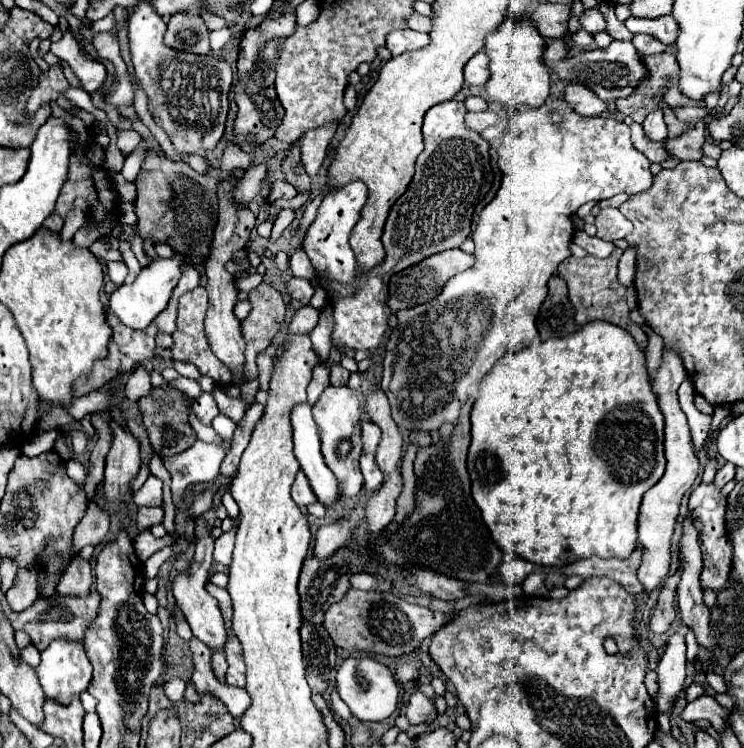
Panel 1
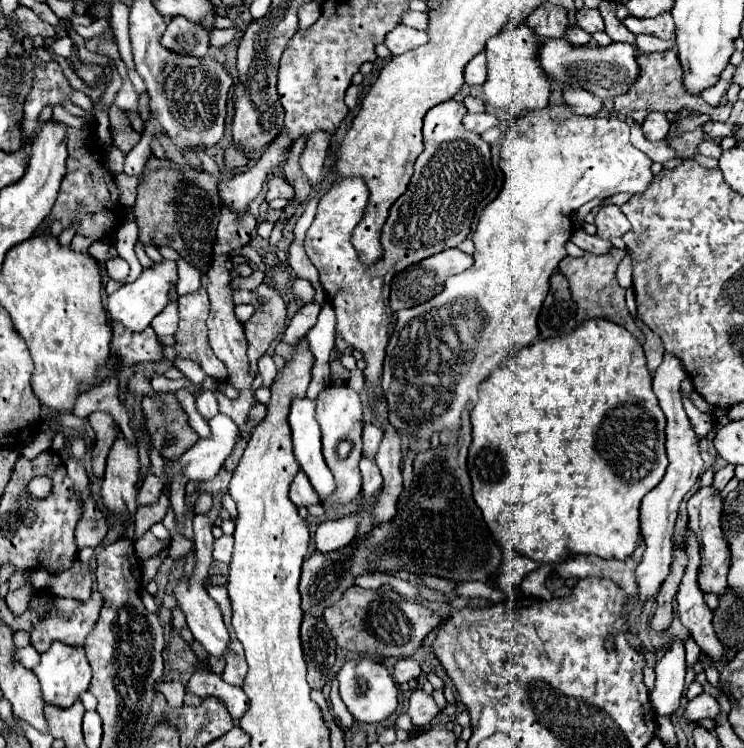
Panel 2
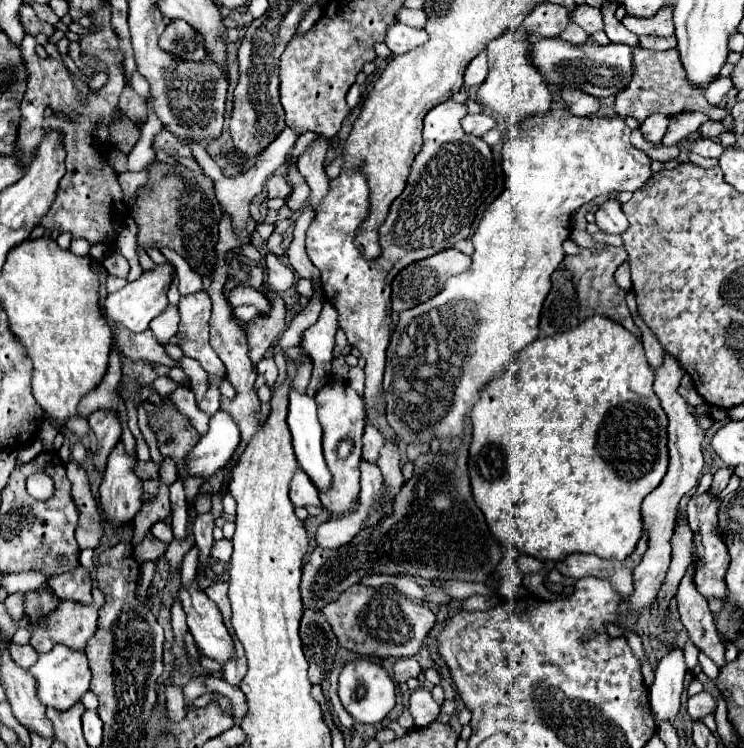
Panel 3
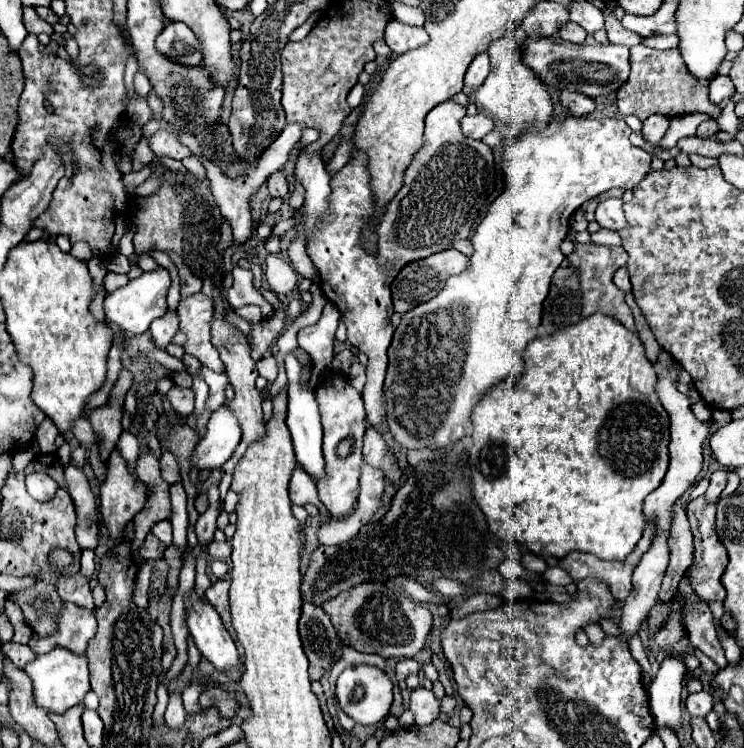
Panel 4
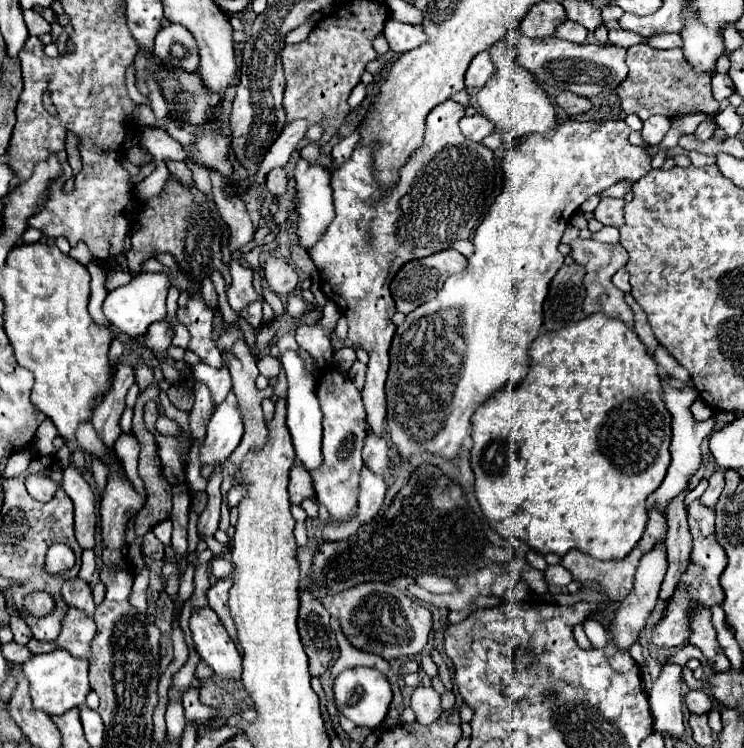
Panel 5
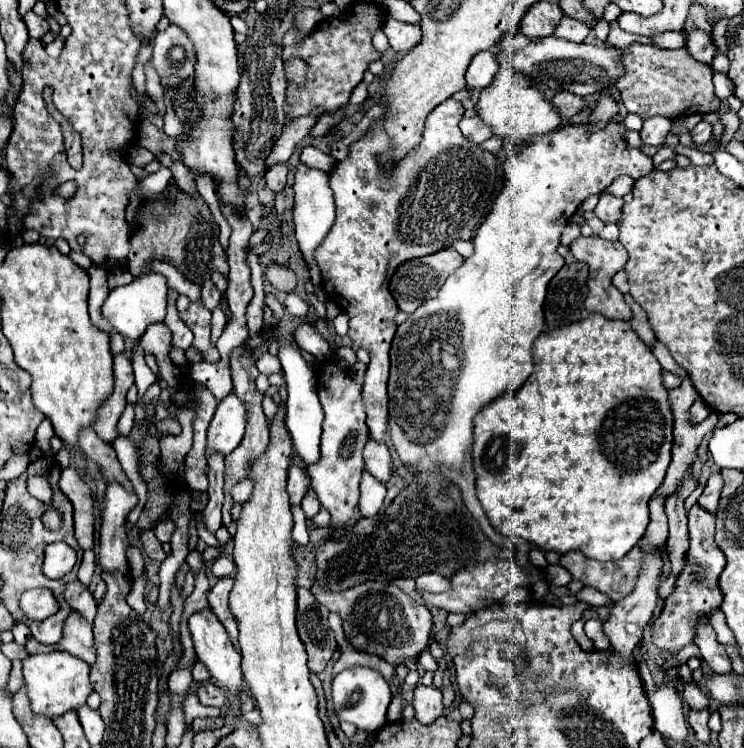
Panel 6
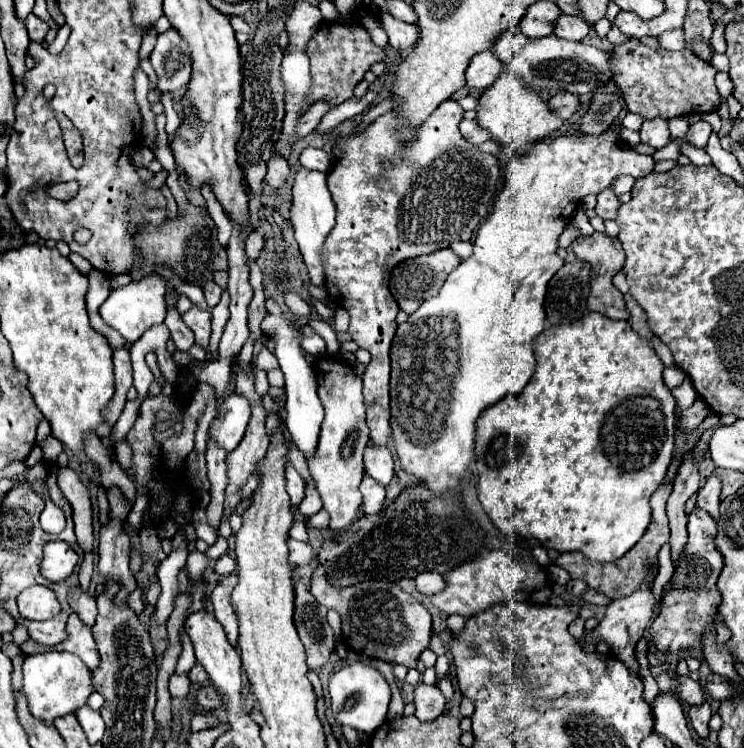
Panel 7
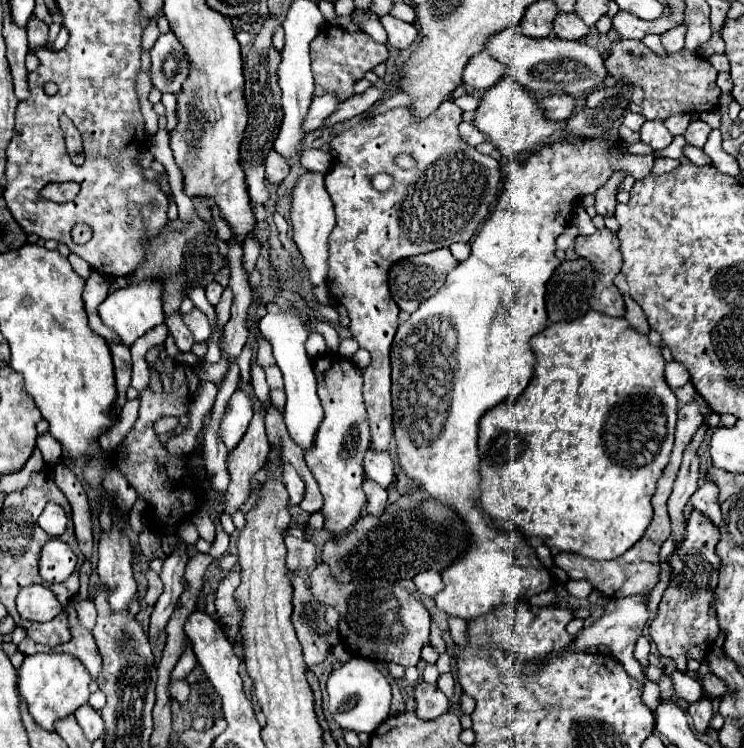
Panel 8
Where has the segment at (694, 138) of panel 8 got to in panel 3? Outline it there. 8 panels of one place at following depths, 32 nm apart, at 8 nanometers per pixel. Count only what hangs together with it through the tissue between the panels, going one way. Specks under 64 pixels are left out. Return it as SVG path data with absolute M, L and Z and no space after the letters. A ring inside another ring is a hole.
M708 120L708 122L704 122L704 124L700 126L700 134L702 134L704 138L718 138L718 136L724 134L724 132L728 132L728 128L726 128L722 122Z

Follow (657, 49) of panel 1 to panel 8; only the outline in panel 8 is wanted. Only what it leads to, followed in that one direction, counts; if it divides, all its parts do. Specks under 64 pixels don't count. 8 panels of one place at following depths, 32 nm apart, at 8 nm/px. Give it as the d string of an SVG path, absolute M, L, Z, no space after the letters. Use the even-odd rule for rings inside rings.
M686 26L668 30L668 32L664 32L664 34L660 36L660 38L662 38L662 46L664 46L668 52L680 52L680 50L684 50L684 36L686 36Z

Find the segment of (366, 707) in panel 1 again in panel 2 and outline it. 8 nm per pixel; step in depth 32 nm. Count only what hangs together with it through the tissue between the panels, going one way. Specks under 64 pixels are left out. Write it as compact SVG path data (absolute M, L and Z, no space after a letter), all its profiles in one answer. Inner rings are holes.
M352 658L352 660L344 662L344 666L338 670L336 678L340 684L340 698L344 700L350 714L358 722L382 722L396 710L398 688L392 680L392 674L388 672L388 668L384 664L380 664L372 658Z

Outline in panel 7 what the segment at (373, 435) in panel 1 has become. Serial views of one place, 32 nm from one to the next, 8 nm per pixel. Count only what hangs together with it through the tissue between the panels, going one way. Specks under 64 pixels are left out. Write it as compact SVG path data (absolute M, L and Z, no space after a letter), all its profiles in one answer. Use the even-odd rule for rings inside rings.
M368 442L366 450L364 450L364 468L376 482L386 486L394 476L390 450L386 446L376 446L376 444Z

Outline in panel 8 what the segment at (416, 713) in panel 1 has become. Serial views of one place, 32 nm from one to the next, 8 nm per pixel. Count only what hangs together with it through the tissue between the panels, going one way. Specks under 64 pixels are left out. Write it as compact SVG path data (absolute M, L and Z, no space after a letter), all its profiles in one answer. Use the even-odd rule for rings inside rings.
M418 682L414 688L416 698L416 716L420 720L434 720L448 710L448 698L434 686Z

